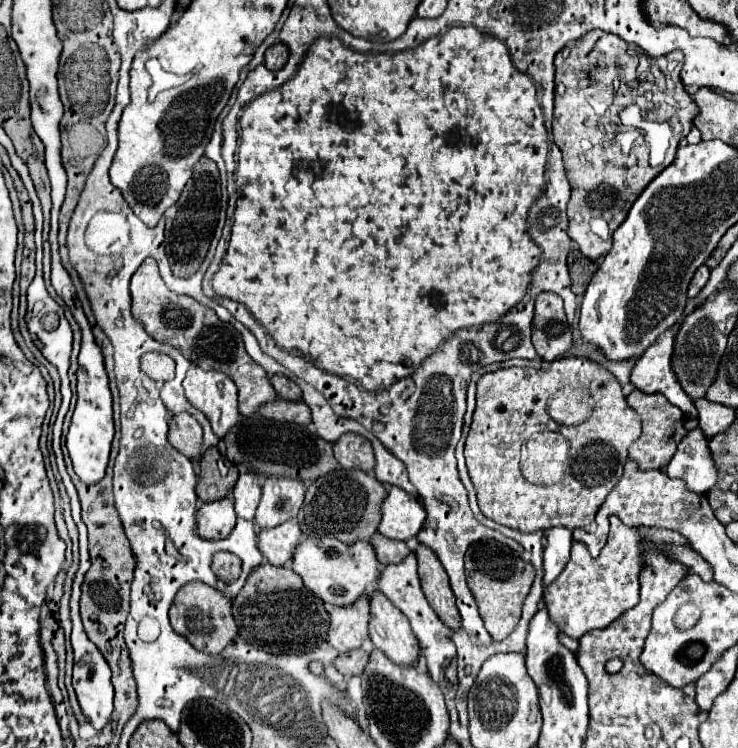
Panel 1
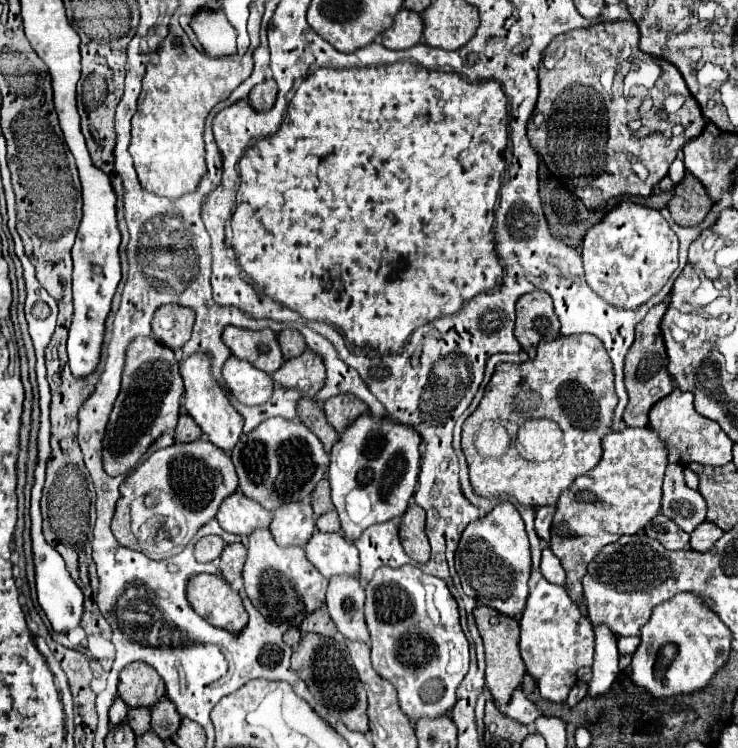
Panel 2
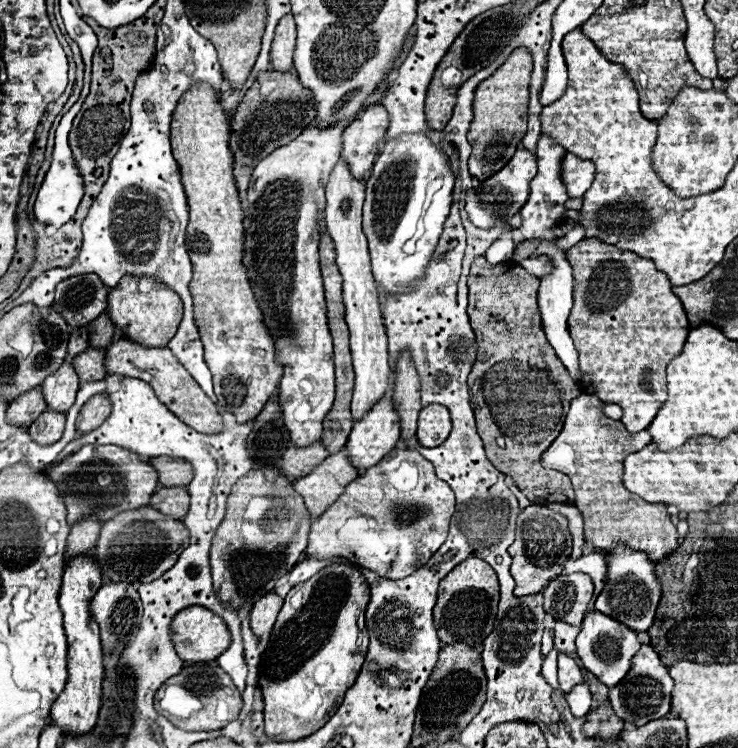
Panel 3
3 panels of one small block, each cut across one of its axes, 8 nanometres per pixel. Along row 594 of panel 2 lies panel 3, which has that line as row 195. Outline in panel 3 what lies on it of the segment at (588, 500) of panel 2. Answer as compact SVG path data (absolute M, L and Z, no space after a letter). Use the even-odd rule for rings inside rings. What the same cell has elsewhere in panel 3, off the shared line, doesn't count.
M566 154L562 162L562 178L568 190L570 198L582 198L584 192L590 188L594 178L594 166L592 162L580 160L574 154Z

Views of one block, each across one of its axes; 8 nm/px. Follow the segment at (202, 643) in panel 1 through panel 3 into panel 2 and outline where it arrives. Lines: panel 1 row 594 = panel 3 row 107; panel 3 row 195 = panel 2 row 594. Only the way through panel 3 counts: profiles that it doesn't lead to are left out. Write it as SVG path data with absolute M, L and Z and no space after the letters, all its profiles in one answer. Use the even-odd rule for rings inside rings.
M214 574L192 576L186 586L186 596L190 606L212 626L240 632L248 622L242 598L220 576Z

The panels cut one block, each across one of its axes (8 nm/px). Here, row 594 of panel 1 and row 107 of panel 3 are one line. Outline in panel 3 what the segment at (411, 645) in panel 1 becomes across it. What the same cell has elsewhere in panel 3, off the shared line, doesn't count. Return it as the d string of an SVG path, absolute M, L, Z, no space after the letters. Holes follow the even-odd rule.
M382 104L370 106L358 120L354 120L342 134L342 158L348 162L352 174L364 176L374 166L378 144L388 130L388 112Z

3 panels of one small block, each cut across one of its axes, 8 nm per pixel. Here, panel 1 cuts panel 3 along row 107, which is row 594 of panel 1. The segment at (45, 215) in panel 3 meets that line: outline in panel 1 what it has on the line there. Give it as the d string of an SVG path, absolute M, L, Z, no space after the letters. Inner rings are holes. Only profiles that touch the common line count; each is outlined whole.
M76 576L74 578L74 588L72 588L72 598L70 598L70 612L72 612L72 648L74 648L74 678L72 678L72 686L76 690L80 708L84 712L84 716L88 718L88 722L96 728L96 732L100 732L108 722L110 716L114 712L114 688L110 682L110 666L104 660L104 656L100 654L100 650L88 640L84 628L82 628L82 620L80 620L80 612L78 612L78 602L80 602L80 586L82 586L84 578Z

